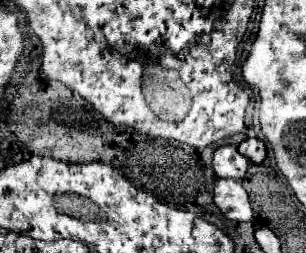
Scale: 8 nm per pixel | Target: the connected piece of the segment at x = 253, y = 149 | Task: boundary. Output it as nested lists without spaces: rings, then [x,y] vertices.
[[[248,138],[248,140],[244,140],[240,146],[238,146],[238,152],[242,154],[242,156],[246,156],[250,162],[254,162],[254,164],[262,164],[264,160],[266,160],[266,146],[264,146],[264,142],[262,140],[258,140],[258,138]]]

